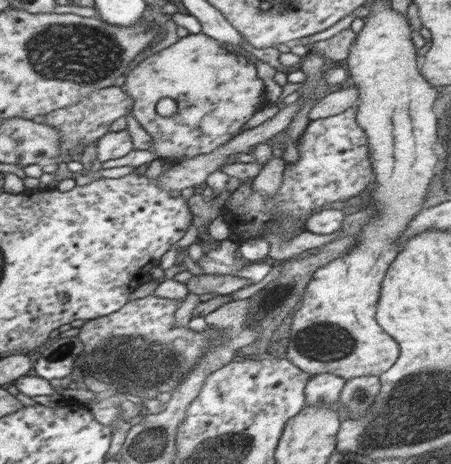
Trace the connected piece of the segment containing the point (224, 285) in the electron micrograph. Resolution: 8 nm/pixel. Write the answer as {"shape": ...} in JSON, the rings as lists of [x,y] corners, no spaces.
{"shape":[[[209,275],[193,276],[185,285],[191,293],[196,293],[198,296],[204,293],[214,293],[217,296],[229,295],[251,285],[250,279],[242,278],[241,276],[233,275]]]}

